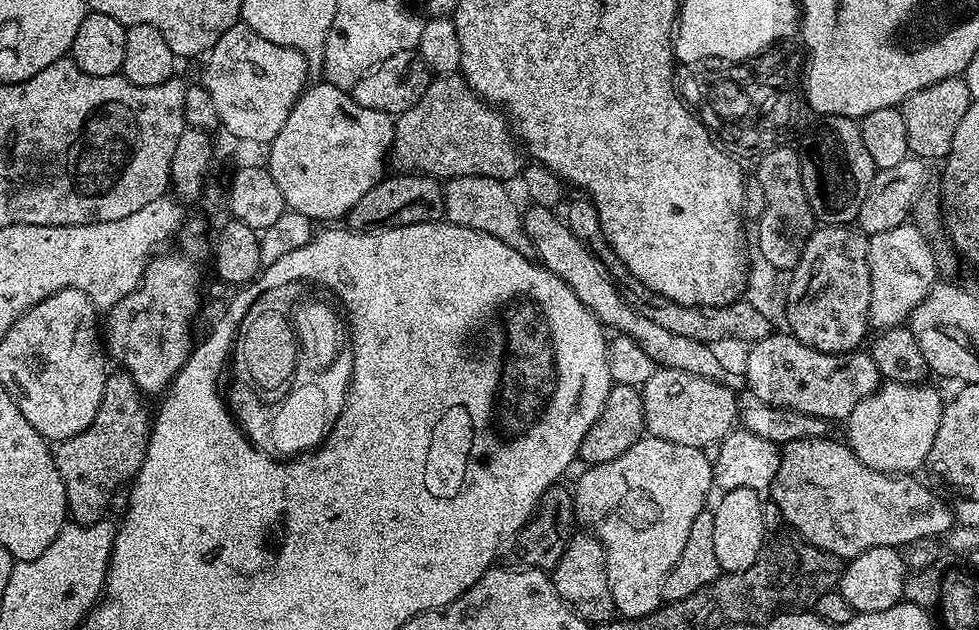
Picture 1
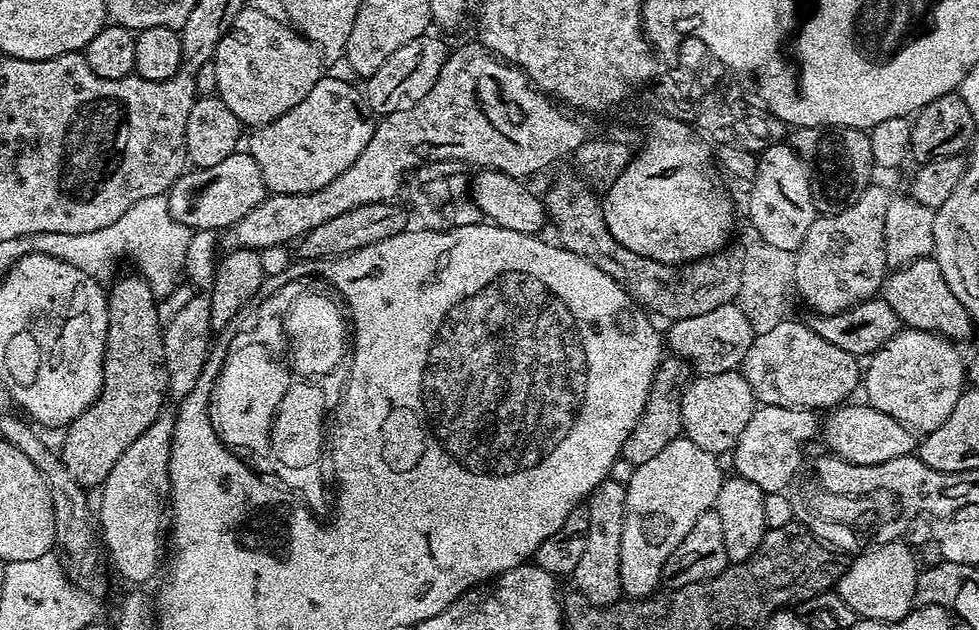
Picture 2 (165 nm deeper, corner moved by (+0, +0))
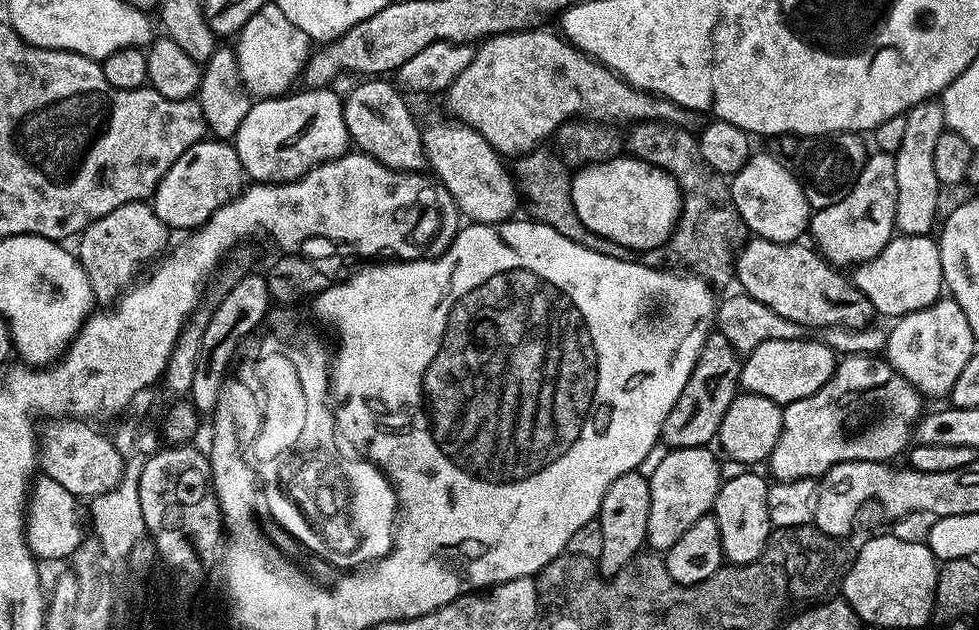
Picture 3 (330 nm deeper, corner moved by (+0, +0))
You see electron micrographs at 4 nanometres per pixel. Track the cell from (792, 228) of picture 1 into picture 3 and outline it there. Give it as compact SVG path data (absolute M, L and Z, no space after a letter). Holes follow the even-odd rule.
M757 151L730 180L734 206L753 237L791 244L809 231L810 209L799 175L776 156ZM789 168L789 169L788 169Z

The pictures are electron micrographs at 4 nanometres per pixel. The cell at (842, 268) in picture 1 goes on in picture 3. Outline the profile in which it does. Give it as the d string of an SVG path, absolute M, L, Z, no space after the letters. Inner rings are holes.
M873 151L868 161L862 166L862 174L858 174L858 182L854 182L854 190L846 194L834 206L815 209L810 216L810 236L813 236L815 247L821 256L833 266L844 266L840 264L865 264L878 254L882 254L885 246L892 241L896 232L896 207L898 206L898 177L894 174L896 158L893 153Z

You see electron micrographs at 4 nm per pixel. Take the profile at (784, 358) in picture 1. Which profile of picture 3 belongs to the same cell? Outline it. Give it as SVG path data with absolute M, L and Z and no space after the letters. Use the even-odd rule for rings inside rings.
M808 339L762 342L762 346L747 353L740 366L741 389L757 392L759 396L770 398L781 406L822 390L822 386L826 386L826 382L830 382L836 373L838 353L825 344L823 339Z

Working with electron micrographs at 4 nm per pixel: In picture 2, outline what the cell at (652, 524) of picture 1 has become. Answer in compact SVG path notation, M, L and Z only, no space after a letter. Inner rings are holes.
M677 438L650 462L636 465L626 485L622 526L620 577L625 597L643 600L653 595L661 587L660 575L666 558L674 554L674 546L686 538L704 512L715 509L718 490L726 479L726 472L716 460L717 453L702 450L702 446L694 446L686 438Z

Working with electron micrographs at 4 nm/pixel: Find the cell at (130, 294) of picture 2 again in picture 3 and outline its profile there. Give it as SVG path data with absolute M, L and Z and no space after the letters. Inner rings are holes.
M138 200L118 206L118 210L110 210L106 218L90 222L78 237L78 255L80 265L86 270L86 278L90 278L95 303L100 306L115 304L149 265L169 251L168 236L170 229L158 214L154 214L151 203Z

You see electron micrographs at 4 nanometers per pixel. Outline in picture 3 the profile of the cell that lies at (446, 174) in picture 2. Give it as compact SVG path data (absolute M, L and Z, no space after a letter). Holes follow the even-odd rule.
M364 78L359 82L361 84L357 88L350 89L348 96L346 92L343 97L349 141L359 151L375 157L394 170L424 172L428 168L428 159L424 153L424 133L421 125L416 125L404 101L405 93L388 78Z

